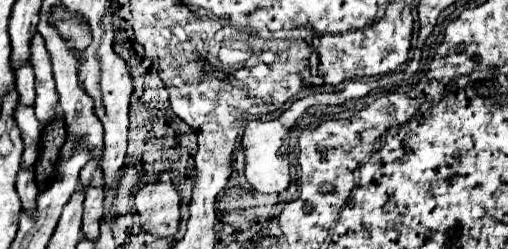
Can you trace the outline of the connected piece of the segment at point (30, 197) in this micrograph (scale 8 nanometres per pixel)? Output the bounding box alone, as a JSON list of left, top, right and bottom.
[17,167,39,209]

